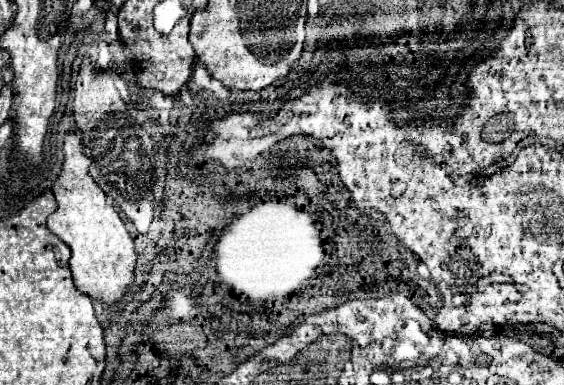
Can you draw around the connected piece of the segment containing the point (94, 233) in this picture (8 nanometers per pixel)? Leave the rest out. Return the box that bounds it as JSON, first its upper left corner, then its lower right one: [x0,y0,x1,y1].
[48,134,138,306]

